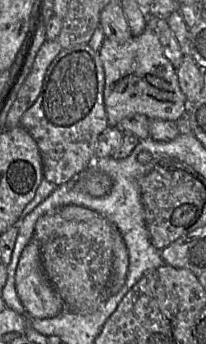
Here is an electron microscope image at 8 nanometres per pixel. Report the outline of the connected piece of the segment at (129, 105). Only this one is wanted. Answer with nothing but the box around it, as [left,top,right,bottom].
[99,17,188,126]

